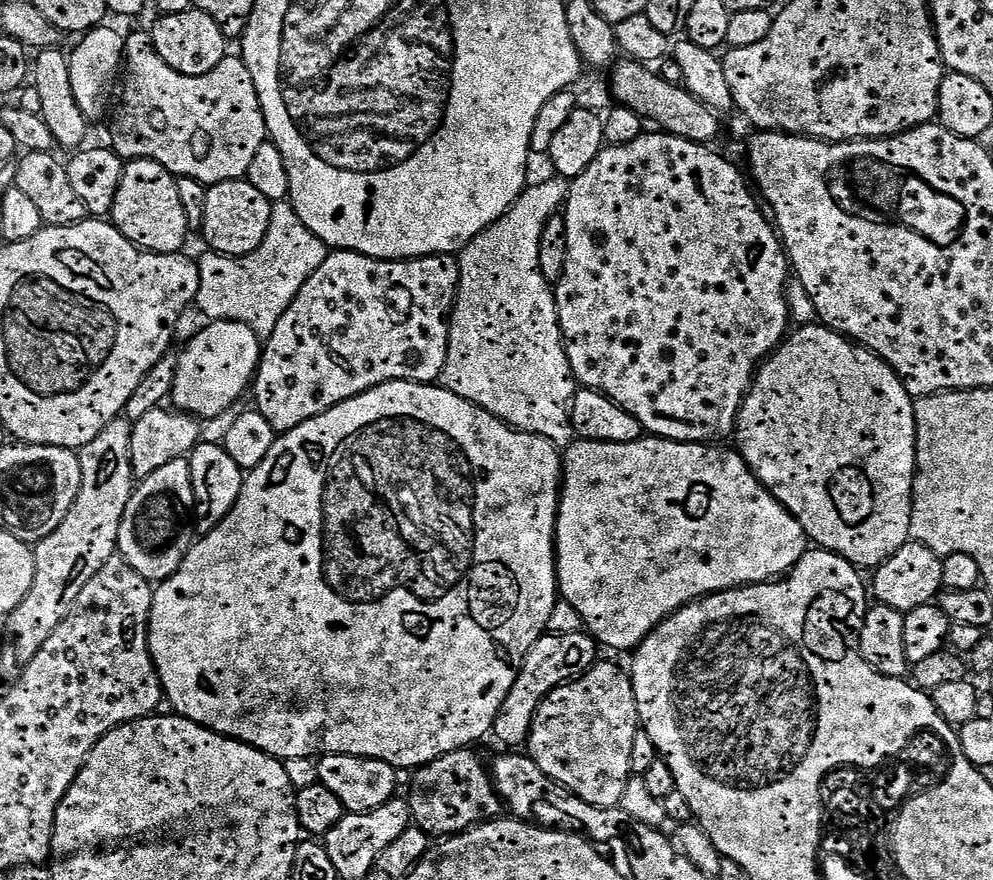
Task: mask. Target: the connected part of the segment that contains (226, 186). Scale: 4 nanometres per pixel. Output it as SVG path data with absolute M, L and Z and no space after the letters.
M247 178L211 185L205 191L202 209L207 247L224 256L250 255L266 238L273 207L273 201L266 199Z

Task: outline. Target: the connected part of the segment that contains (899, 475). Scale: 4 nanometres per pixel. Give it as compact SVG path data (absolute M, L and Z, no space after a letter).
M813 322L809 328L800 328L796 333L789 335L761 363L747 396L736 417L734 437L735 447L740 456L748 464L748 469L753 472L757 480L775 494L780 503L795 516L796 521L802 526L804 535L813 545L829 552L835 552L838 556L845 556L847 560L855 561L856 551L864 552L868 548L868 540L876 536L876 528L892 528L896 520L907 521L912 510L912 487L916 481L916 432L914 398L909 394L905 381L896 375L896 371L881 360L875 352L868 351L863 346L857 346L847 336L840 335L830 328Z

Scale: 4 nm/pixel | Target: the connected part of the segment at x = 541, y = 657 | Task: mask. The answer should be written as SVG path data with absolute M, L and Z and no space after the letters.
M583 631L560 635L545 634L538 642L534 642L524 660L524 665L520 667L520 673L510 694L506 694L506 702L500 707L500 712L496 716L494 736L508 747L505 749L520 750L523 749L520 747L524 743L526 745L529 743L532 720L544 699L555 688L561 688L563 684L583 676L593 664L597 663L596 650L598 651L598 648L592 636Z

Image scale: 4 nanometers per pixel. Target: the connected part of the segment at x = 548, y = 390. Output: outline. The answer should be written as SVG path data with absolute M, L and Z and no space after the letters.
M551 178L544 180L541 184L533 183L525 187L520 193L512 209L502 217L498 222L491 224L482 234L478 234L473 240L461 248L458 253L460 261L460 289L456 291L456 306L452 310L452 318L448 325L448 353L444 368L440 371L439 383L446 390L466 398L470 403L476 404L482 410L494 414L503 424L509 428L517 428L519 432L533 432L535 436L546 438L558 450L567 450L574 442L574 433L572 431L572 422L570 419L570 409L572 398L578 391L578 381L572 375L572 367L566 358L564 349L564 339L560 336L560 319L556 313L556 297L554 295L553 285L545 278L540 270L540 261L542 251L540 252L540 239L544 236L544 227L552 220L552 215L559 213L565 207L565 200L568 197L569 181L563 178Z

